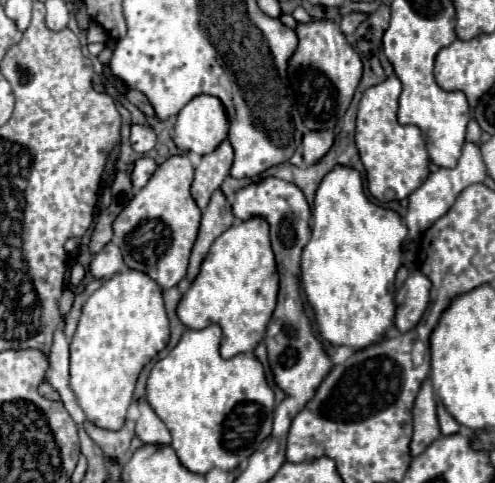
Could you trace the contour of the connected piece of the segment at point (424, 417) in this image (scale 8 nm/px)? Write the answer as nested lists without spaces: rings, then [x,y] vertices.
[[[426,380],[420,388],[420,394],[414,402],[414,436],[410,442],[410,456],[416,458],[422,454],[430,442],[440,438],[438,418],[436,418],[436,398],[430,380]]]

